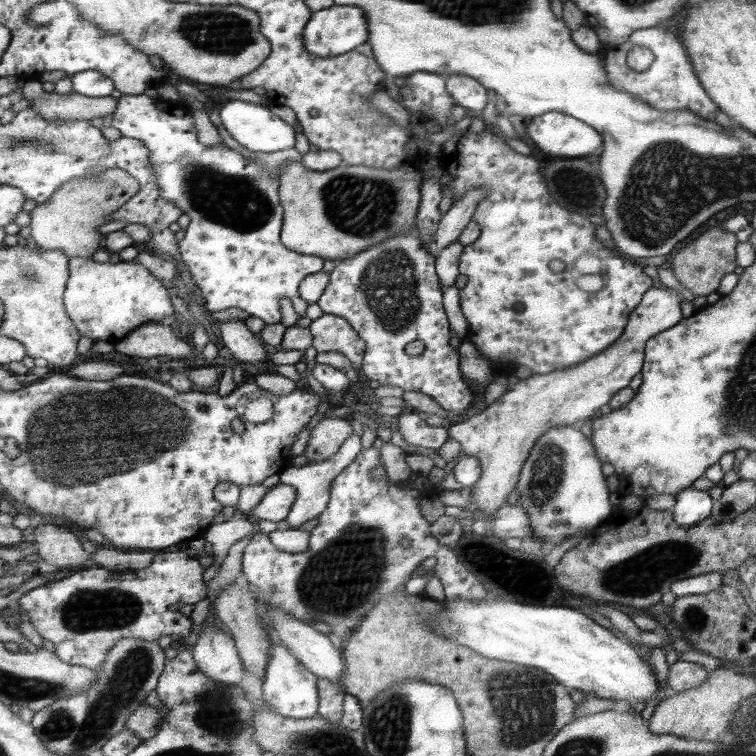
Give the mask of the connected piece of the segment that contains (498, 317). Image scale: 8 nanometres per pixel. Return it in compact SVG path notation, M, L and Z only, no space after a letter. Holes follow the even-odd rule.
M470 128L456 130L441 145L441 151L439 160L442 169L452 177L450 191L454 195L453 202L463 199L472 189L484 189L488 193L472 216L472 220L481 226L480 236L464 248L459 258L459 272L468 277L467 284L459 290L462 314L469 324L466 336L478 352L494 365L506 362L518 368L524 366L533 374L545 375L576 366L606 351L623 335L628 318L642 302L643 295L656 288L655 275L649 274L640 264L613 256L604 247L604 240L600 240L600 232L596 232L596 220L588 220L588 216L566 210L551 196L540 174L540 162L518 154L504 138L489 128L480 134L472 134ZM582 254L598 256L608 268L607 286L596 293L589 293L576 285L574 262ZM552 260L562 261L564 270L554 274L550 270Z

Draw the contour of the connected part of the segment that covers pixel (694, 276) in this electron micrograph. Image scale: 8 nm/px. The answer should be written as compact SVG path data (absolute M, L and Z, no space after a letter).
M722 226L712 227L703 232L688 246L679 250L678 254L672 257L673 272L678 282L692 290L694 296L708 296L715 292L720 286L722 278L726 274L734 273L736 268L736 235L733 232L724 230Z

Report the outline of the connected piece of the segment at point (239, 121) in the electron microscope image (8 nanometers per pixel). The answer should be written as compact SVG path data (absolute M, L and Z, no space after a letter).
M231 100L226 104L220 104L221 124L225 126L226 131L232 135L236 142L240 143L244 148L252 152L278 152L286 150L294 146L294 130L292 126L280 122L276 114L272 114L268 110L267 105L257 105L251 102L241 100Z

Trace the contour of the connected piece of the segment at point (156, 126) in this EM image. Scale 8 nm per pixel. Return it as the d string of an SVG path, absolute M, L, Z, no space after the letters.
M144 93L132 95L132 98L121 96L113 114L112 128L119 130L122 137L144 142L151 150L151 168L154 168L162 196L190 217L184 239L179 242L179 255L175 261L185 277L204 293L205 308L211 313L222 312L226 308L240 308L249 316L264 320L266 325L278 324L282 322L280 302L288 298L294 310L304 317L309 304L298 294L298 286L306 276L322 270L324 258L296 253L282 243L280 174L284 173L287 164L282 163L270 172L270 169L244 158L224 143L218 146L200 144L194 117L190 116L188 108L182 106L180 101L160 102L160 98L148 98Z

